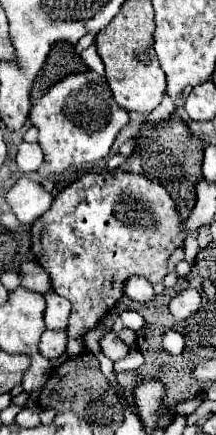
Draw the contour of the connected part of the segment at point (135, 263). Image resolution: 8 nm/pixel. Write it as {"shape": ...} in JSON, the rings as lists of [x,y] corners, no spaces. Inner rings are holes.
{"shape":[[[111,172],[85,174],[57,194],[51,208],[35,220],[31,228],[31,242],[37,262],[47,270],[55,294],[71,302],[71,316],[67,324],[69,338],[79,338],[99,324],[99,320],[119,302],[123,286],[131,276],[145,276],[157,284],[167,274],[169,256],[183,246],[185,232],[181,232],[181,216],[173,198],[161,186],[141,174]]]}

